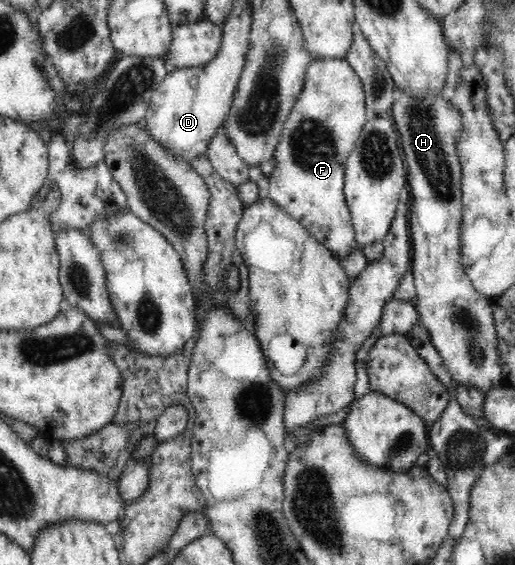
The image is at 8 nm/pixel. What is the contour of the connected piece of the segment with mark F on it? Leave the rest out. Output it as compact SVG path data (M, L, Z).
M346 58L313 59L305 73L303 91L287 117L285 128L274 152L275 169L268 175L268 199L287 214L291 214L317 241L329 248L341 261L357 247L353 222L344 193L343 171L347 157L355 150L357 141L368 122L365 94L361 78Z

